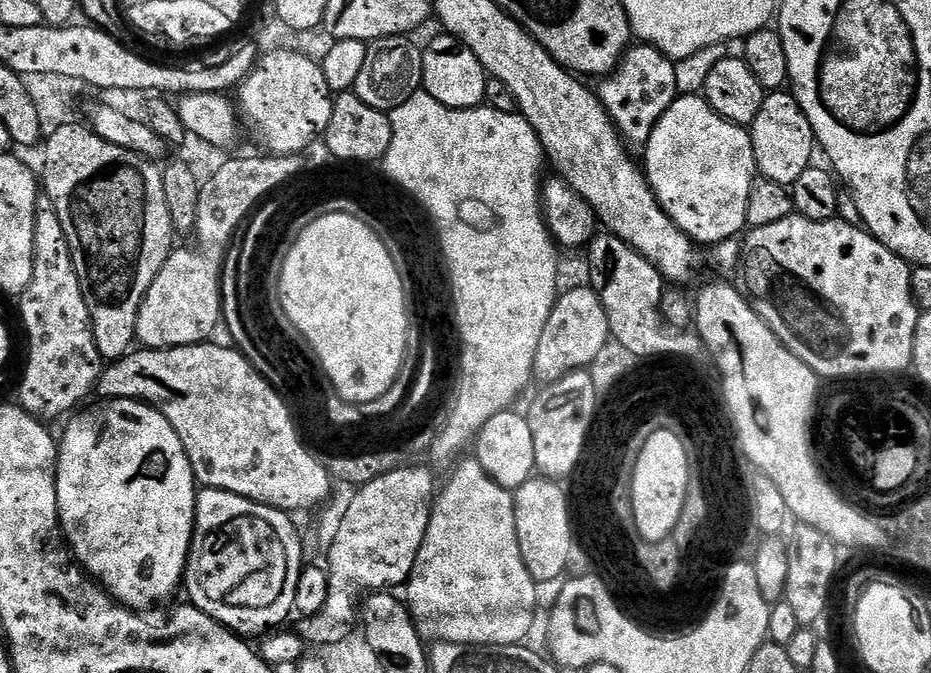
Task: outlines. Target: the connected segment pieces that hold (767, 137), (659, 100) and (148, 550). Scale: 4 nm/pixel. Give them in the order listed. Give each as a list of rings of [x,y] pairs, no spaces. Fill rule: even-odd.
[[[781,90],[767,93],[754,122],[750,125],[750,131],[752,145],[754,146],[754,158],[756,159],[756,171],[763,179],[790,186],[805,170],[813,167],[812,151],[815,153],[818,148],[816,135],[810,126],[810,118],[806,118],[802,106],[797,102],[791,91]]]
[[[640,42],[629,47],[620,57],[619,64],[599,81],[600,103],[615,125],[617,133],[627,143],[629,140],[632,144],[640,144],[639,146],[647,145],[654,126],[677,98],[675,70],[675,63],[665,52]]]
[[[105,399],[100,403],[104,404],[96,404],[93,408],[85,407],[77,411],[67,421],[69,424],[64,428],[64,437],[59,437],[56,458],[56,515],[65,541],[85,573],[95,580],[112,597],[113,601],[119,602],[123,607],[148,610],[159,605],[156,603],[166,599],[175,588],[181,587],[184,578],[184,563],[188,561],[188,551],[192,545],[192,530],[196,527],[196,494],[198,491],[196,475],[192,473],[192,463],[174,426],[170,426],[170,422],[157,408],[145,404],[143,400]]]

